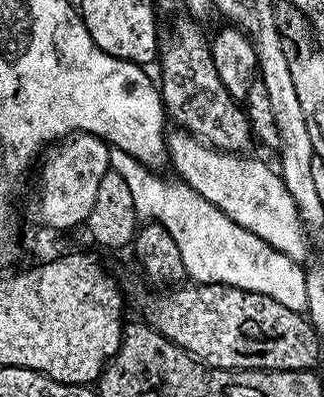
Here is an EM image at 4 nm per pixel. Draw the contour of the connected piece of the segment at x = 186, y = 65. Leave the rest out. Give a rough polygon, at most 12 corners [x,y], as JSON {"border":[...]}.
{"border":[[173,24],[158,58],[167,117],[206,146],[244,149],[245,107],[222,88],[206,34]]}

